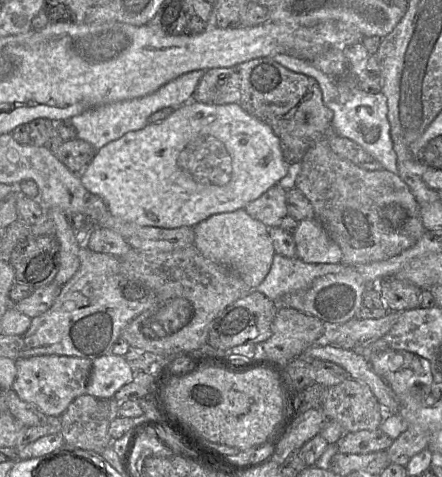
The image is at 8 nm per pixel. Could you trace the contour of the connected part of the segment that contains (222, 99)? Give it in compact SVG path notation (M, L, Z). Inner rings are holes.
M271 57L256 58L228 68L204 71L193 93L194 102L237 104L249 115L271 127L279 138L288 164L301 162L307 150L318 140L333 137L333 112L324 104L317 81L292 72Z

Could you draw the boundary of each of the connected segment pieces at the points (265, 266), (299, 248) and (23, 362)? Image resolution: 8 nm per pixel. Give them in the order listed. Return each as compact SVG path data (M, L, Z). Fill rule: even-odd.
M245 209L214 214L194 227L194 245L207 259L233 271L251 289L265 279L276 254L269 228L252 218Z
M306 219L298 223L292 234L297 258L306 263L337 264L341 262L340 247L317 219Z
M38 355L15 360L16 378L12 389L20 399L36 406L48 417L60 417L68 405L86 393L92 359L65 355Z

